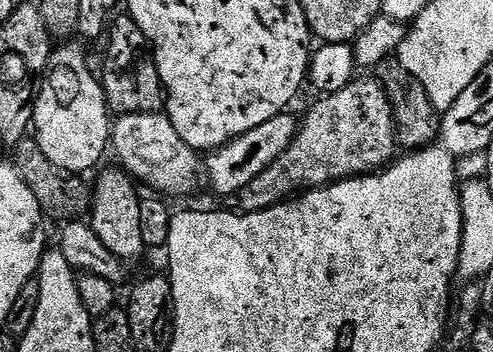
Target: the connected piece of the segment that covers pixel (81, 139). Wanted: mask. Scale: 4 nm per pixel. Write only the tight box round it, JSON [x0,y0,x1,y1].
[33,43,112,172]

